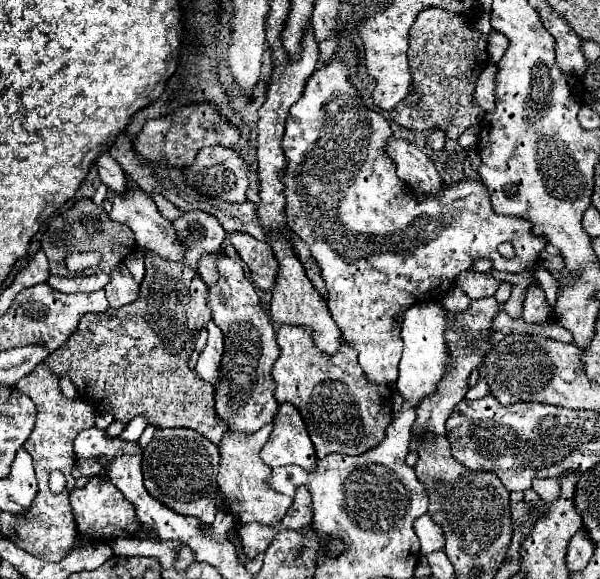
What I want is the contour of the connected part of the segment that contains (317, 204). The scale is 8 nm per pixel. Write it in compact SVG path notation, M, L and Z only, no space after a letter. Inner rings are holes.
M332 56L328 62L320 64L316 68L316 72L308 78L306 86L304 86L304 94L302 98L290 108L290 116L286 120L286 132L282 138L282 148L284 148L284 156L286 156L286 168L282 174L282 184L284 184L284 198L286 198L286 224L292 232L296 232L310 248L312 258L318 262L320 270L322 270L322 278L328 290L328 310L332 314L332 320L338 324L338 328L344 334L344 342L350 344L352 348L358 350L358 362L362 366L362 370L366 372L366 378L374 384L392 384L398 378L398 362L400 362L400 354L402 354L402 338L400 338L400 324L396 322L396 314L402 314L404 310L408 310L410 306L414 306L420 300L429 300L429 302L441 299L444 294L450 292L454 288L454 280L460 272L468 270L476 260L480 258L490 258L494 262L494 268L498 272L522 272L524 268L528 268L530 264L536 264L540 258L540 252L544 250L544 240L542 238L534 238L530 234L530 222L522 220L522 218L514 218L514 216L498 216L490 210L490 194L484 188L482 182L478 180L466 180L460 182L456 186L448 186L442 194L438 194L436 198L418 198L416 194L410 194L402 180L396 176L396 166L390 160L390 156L386 156L384 152L384 144L386 144L386 136L384 140L380 140L376 130L370 130L374 126L388 126L386 118L376 116L374 110L368 110L364 100L358 96L358 90L354 88L354 84L350 82L350 70L346 66L344 60L340 60L338 56ZM502 242L512 242L516 256L512 260L504 260L496 248Z

